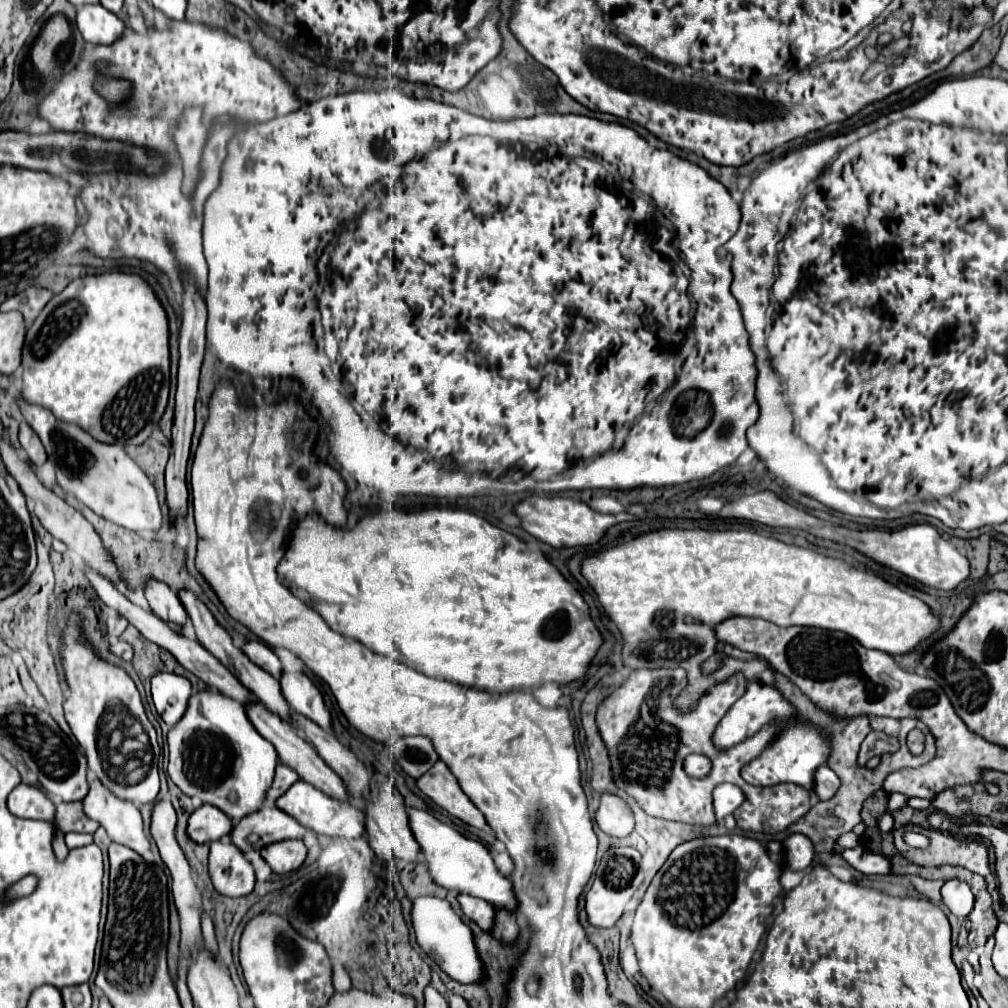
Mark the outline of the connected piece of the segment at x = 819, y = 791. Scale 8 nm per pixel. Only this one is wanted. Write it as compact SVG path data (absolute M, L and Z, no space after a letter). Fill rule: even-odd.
M827 764L819 766L819 770L815 770L815 790L813 790L813 796L817 800L833 798L837 794L839 786L841 786L839 776Z

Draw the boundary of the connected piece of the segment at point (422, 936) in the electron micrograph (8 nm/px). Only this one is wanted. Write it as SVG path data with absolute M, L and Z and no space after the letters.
M423 896L413 900L413 928L417 934L419 946L425 950L429 958L433 958L439 968L461 984L477 984L483 982L483 962L479 962L479 954L475 952L475 938L471 928L453 912L447 900Z

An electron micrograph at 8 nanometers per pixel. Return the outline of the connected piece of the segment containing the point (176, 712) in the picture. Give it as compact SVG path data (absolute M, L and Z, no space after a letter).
M159 672L151 678L151 694L159 716L169 726L173 726L187 710L187 702L191 696L191 682L187 682L187 678L177 674Z

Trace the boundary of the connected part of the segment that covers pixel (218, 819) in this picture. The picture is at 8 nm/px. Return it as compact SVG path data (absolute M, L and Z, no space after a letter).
M203 804L189 816L187 836L197 844L205 844L229 834L231 828L233 828L233 822L227 814L223 814L219 808L211 804Z

